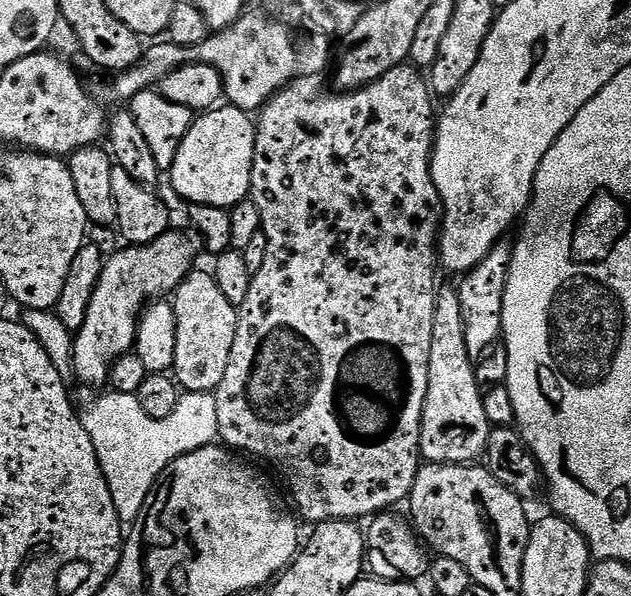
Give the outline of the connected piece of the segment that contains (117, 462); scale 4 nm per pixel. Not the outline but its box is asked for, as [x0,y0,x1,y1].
[81,391,219,527]

